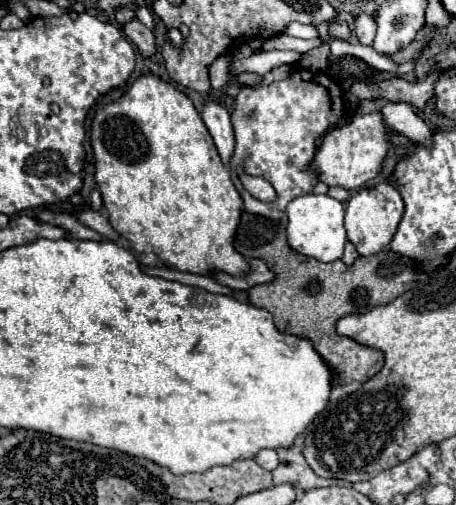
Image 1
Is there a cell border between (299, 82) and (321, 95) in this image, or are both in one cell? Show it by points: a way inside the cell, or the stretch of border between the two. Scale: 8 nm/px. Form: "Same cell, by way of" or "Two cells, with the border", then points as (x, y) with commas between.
Same cell, by way of (310, 87)

